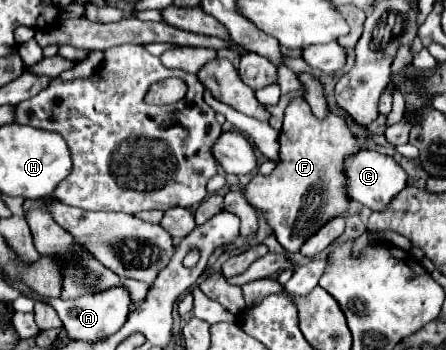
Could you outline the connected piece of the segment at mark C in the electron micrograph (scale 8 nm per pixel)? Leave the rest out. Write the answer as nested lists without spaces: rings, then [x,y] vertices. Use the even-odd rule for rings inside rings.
[[[361,150],[357,156],[351,156],[347,162],[347,190],[349,198],[361,202],[373,212],[383,212],[391,200],[407,186],[407,172],[391,158],[371,150]]]

